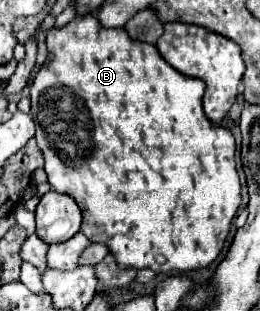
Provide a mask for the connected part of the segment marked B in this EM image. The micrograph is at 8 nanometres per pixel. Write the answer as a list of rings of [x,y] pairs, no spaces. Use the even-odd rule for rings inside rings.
[[[84,16],[84,18],[74,18],[68,22],[64,28],[48,30],[46,38],[48,46],[48,60],[36,74],[32,88],[30,88],[30,100],[32,100],[32,120],[36,124],[36,140],[38,146],[44,154],[44,170],[48,174],[48,182],[56,192],[72,196],[80,210],[82,210],[82,228],[80,232],[90,240],[90,242],[100,242],[104,244],[116,258],[120,268],[152,268],[154,272],[168,274],[168,272],[188,272],[188,270],[198,270],[206,268],[212,264],[220,250],[224,248],[226,236],[232,226],[232,218],[236,216],[236,210],[242,202],[242,192],[240,192],[240,178],[236,172],[236,162],[234,162],[234,136],[230,130],[222,126],[214,126],[204,110],[202,110],[202,94],[204,94],[204,82],[196,78],[188,78],[180,74],[178,70],[172,70],[162,58],[160,52],[152,44],[136,42],[132,40],[124,28],[112,28],[112,30],[102,30],[98,18],[94,16]]]

